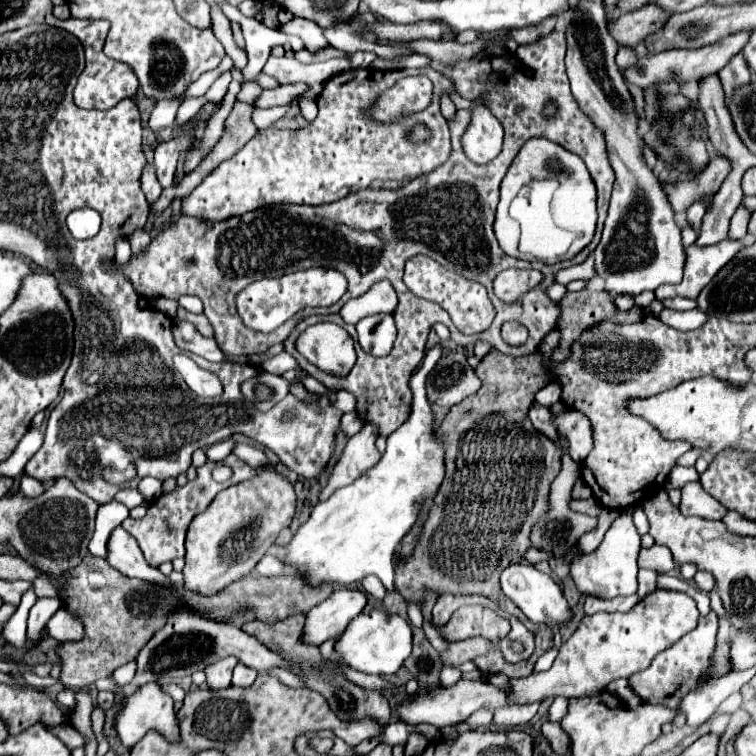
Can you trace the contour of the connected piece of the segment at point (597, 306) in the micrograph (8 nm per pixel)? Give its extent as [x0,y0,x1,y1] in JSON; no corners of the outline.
[553,290,643,360]

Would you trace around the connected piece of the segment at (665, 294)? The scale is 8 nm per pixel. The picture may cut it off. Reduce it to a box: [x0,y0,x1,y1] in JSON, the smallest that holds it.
[655,238,743,300]

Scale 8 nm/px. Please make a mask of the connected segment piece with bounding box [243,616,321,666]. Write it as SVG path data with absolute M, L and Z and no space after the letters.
M291 616L287 620L265 624L265 622L249 622L243 626L245 632L259 638L269 650L279 654L287 654L289 658L299 658L299 662L321 662L321 654L317 646L305 646L301 642L301 628L305 616Z

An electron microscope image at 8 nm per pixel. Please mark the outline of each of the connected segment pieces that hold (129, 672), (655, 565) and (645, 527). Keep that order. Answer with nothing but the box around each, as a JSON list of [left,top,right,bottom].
[[111,662,135,684],[639,546,677,572],[633,504,650,536]]

